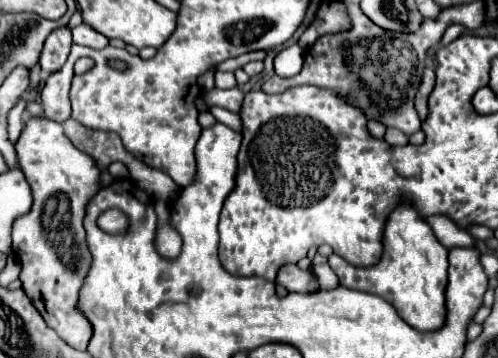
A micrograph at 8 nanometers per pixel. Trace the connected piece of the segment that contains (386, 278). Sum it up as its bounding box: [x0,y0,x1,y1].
[328,204,448,332]

